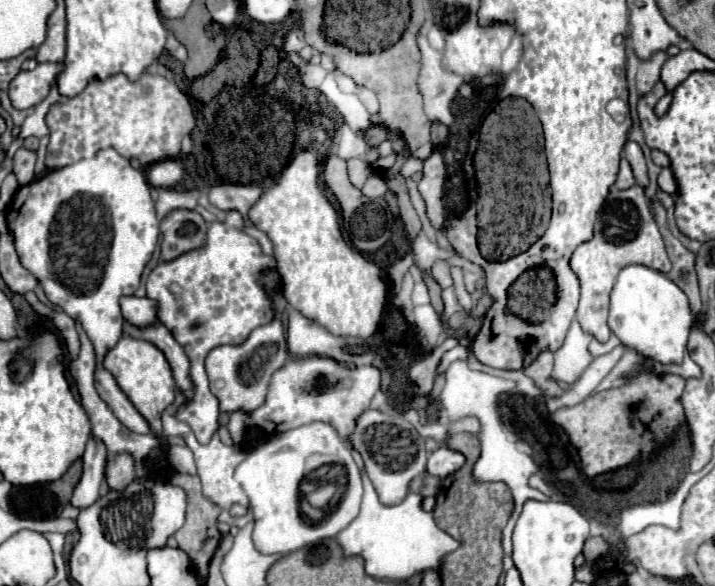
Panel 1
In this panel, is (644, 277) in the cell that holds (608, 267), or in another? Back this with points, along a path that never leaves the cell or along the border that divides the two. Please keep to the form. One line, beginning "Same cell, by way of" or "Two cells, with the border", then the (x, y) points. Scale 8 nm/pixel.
Two cells, with the border (608, 314), (610, 293), (613, 289), (614, 281), (617, 279), (618, 273), (626, 265), (644, 264), (649, 268), (654, 268), (659, 272), (667, 274)

